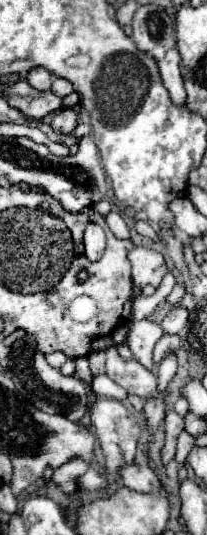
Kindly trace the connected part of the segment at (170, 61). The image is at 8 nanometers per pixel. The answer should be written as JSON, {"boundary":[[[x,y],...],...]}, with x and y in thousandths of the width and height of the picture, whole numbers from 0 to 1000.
{"boundary":[[[826,90],[807,97],[807,105],[768,116],[768,135],[778,135],[778,150],[797,157],[797,164],[816,168],[826,191],[845,198],[894,194],[894,168],[884,168],[884,146],[865,135],[865,97],[845,90]]]}

